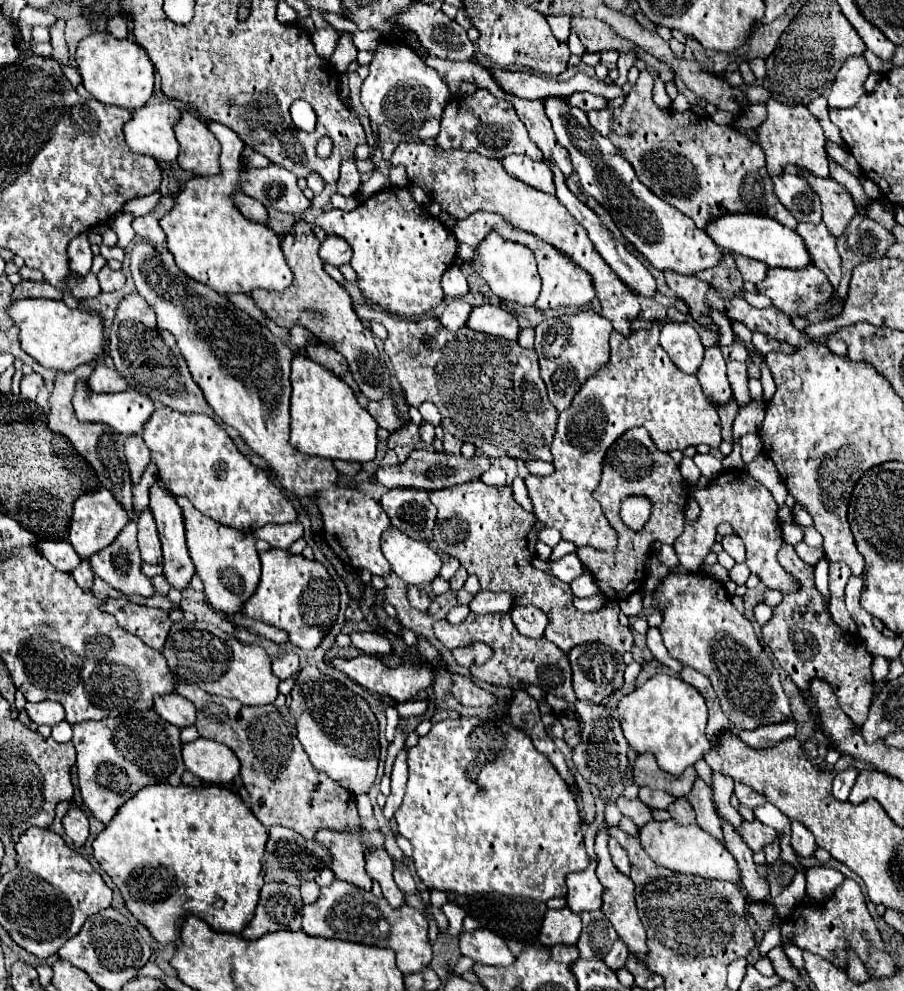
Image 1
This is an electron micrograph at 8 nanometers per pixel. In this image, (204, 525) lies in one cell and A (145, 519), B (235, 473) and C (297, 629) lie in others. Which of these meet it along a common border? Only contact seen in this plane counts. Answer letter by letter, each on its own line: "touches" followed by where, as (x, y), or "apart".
A: apart
B: touches (229, 525)
C: touches (257, 584)

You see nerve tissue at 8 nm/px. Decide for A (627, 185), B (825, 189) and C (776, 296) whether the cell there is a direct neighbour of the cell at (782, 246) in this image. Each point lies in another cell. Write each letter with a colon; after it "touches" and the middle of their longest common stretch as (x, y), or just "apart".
A: touches (714, 241)
B: apart
C: touches (791, 269)

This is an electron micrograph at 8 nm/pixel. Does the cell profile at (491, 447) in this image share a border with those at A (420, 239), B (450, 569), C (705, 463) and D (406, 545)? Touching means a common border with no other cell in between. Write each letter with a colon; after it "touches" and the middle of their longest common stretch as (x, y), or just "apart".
A: touches (393, 314)
B: apart
C: apart
D: apart

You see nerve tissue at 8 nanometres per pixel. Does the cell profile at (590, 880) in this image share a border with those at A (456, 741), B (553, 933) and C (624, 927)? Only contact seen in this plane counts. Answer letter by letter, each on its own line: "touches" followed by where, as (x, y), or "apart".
A: touches (572, 873)
B: touches (572, 909)
C: touches (600, 882)

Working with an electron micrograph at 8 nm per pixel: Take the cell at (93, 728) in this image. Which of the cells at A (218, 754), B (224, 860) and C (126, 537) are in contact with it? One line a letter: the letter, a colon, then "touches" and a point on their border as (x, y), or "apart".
A: touches (183, 758)
B: touches (138, 792)
C: apart

